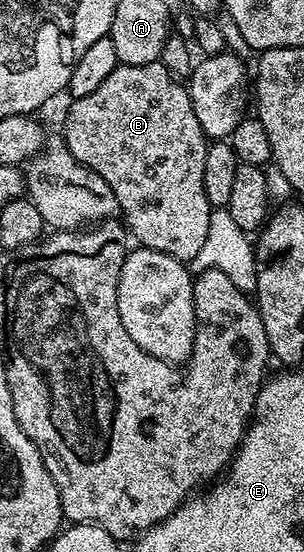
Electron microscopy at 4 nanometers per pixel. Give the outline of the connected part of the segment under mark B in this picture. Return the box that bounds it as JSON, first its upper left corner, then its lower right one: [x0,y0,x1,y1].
[61,61,213,263]

